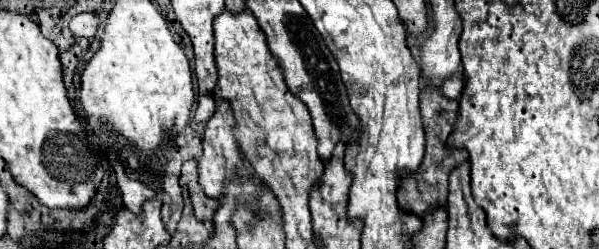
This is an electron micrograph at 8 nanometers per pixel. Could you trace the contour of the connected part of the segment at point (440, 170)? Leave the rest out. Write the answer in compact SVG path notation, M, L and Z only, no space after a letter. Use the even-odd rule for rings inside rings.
M423 87L421 91L421 115L423 115L423 125L425 125L425 157L419 165L417 171L403 171L399 175L399 193L397 193L397 201L405 211L411 211L419 217L423 217L427 211L431 211L431 207L445 205L447 201L447 177L451 173L451 169L455 169L459 163L467 161L467 151L465 149L457 149L447 145L449 133L453 129L453 123L457 119L457 101L445 99L437 89L433 87Z

